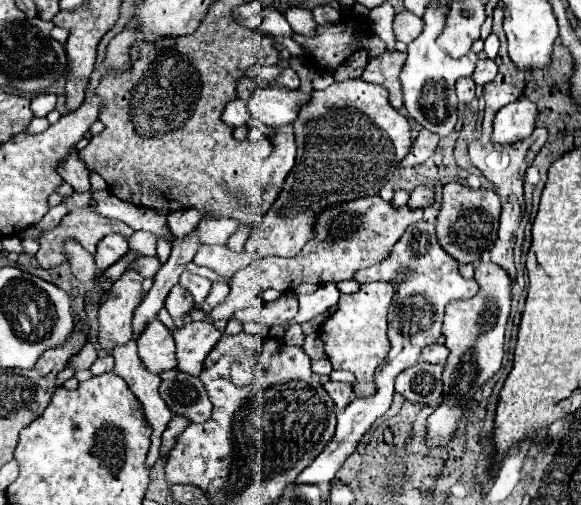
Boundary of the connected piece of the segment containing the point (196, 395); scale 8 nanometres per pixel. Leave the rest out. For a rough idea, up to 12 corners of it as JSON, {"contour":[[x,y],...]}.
{"contour":[[179,372],[159,394],[171,412],[205,422],[211,402],[199,378]]}

